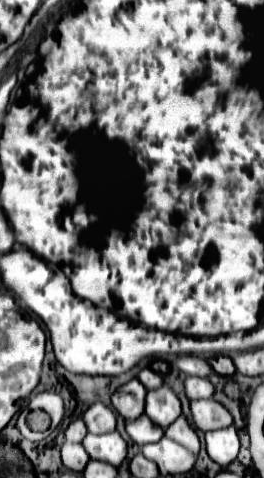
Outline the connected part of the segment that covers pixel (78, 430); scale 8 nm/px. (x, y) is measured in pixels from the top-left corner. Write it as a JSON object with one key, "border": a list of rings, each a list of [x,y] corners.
{"border":[[[74,419],[74,421],[68,425],[68,429],[66,429],[66,439],[68,439],[68,441],[74,441],[74,443],[80,443],[86,433],[88,433],[88,429],[86,429],[84,419]]]}

